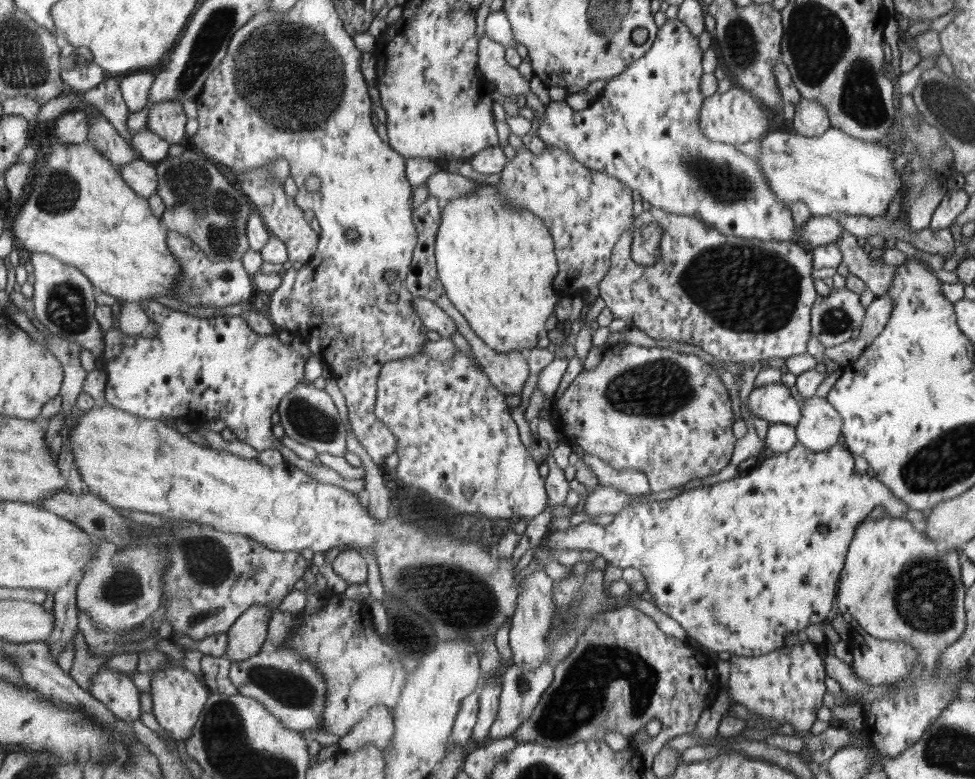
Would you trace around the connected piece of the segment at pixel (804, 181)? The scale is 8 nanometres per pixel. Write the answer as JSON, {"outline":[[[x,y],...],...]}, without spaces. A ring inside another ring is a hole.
{"outline":[[[830,127],[817,137],[807,137],[786,131],[774,131],[760,139],[760,155],[758,163],[764,170],[764,178],[768,178],[768,186],[776,194],[783,206],[791,207],[794,202],[804,202],[811,216],[836,217],[836,214],[848,216],[868,216],[868,218],[886,215],[894,198],[904,194],[906,183],[902,174],[894,171],[894,157],[898,152],[891,152],[888,146],[878,142],[861,141],[842,130]]]}

